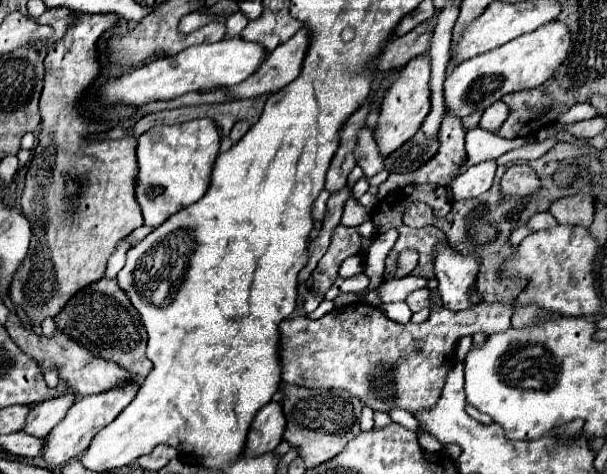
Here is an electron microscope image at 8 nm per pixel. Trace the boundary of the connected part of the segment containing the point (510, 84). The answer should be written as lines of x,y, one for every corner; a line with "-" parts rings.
560,20
548,22
534,32
522,34
508,44
464,60
450,78
444,80
444,102
454,116
464,118
476,110
486,110
504,94
528,90
544,84
566,60
570,50
570,30

